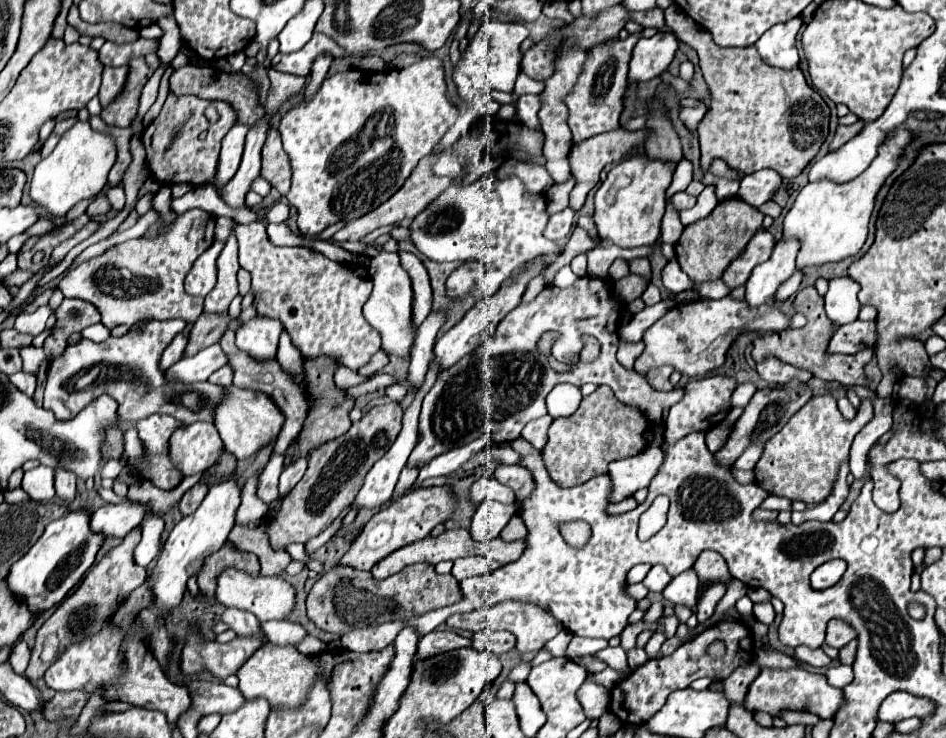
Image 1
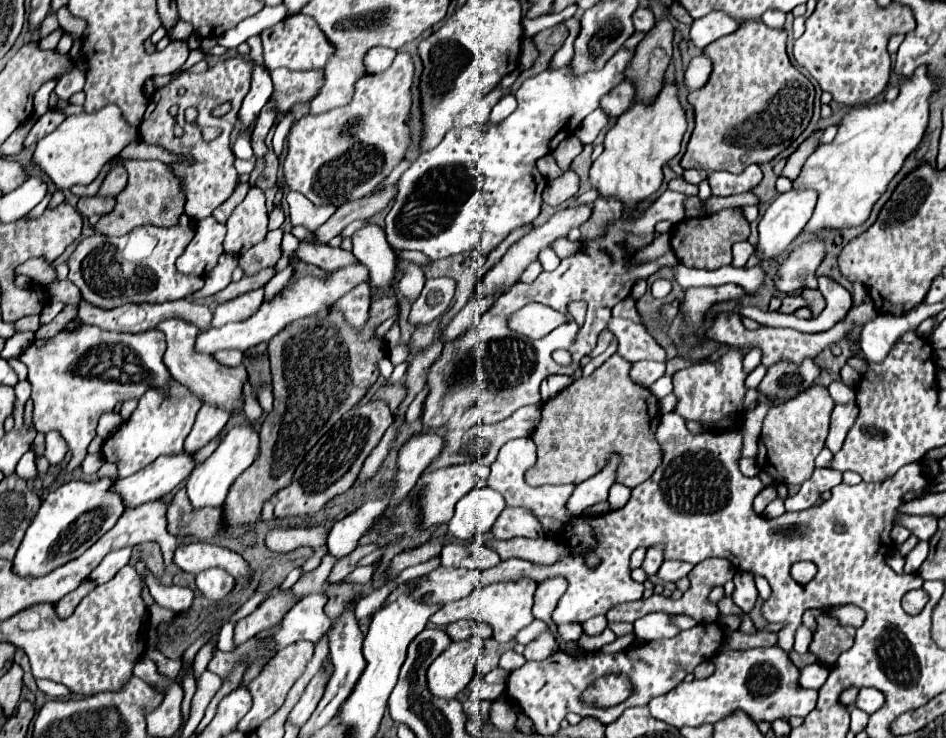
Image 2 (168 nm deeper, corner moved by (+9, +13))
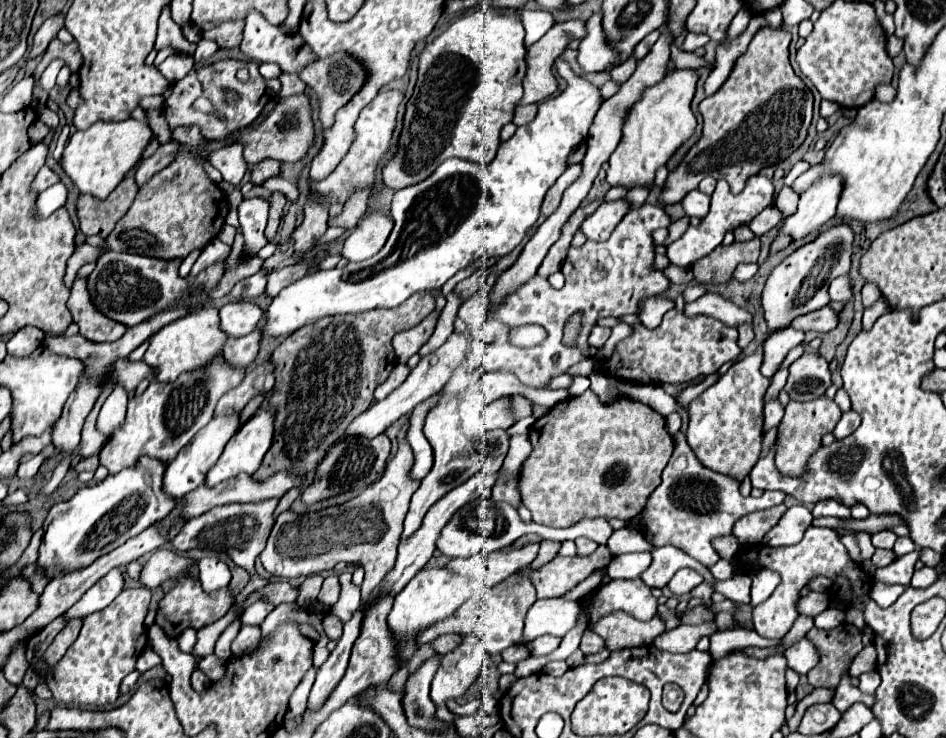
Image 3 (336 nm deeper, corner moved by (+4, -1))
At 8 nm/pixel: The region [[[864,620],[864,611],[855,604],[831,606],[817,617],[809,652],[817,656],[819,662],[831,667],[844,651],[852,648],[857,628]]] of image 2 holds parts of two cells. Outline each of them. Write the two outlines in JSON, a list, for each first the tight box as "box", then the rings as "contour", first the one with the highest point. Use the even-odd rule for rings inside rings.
[{"box":[823,603,865,628],"contour":[[[842,603],[837,606],[831,606],[830,609],[823,612],[825,616],[835,618],[840,625],[851,625],[854,628],[862,626],[865,620],[865,613],[855,604]]]},{"box":[809,615,857,667],"contour":[[[822,615],[817,617],[817,628],[809,652],[817,656],[822,664],[831,667],[839,656],[855,642],[857,628],[851,625],[840,625],[835,618]]]}]

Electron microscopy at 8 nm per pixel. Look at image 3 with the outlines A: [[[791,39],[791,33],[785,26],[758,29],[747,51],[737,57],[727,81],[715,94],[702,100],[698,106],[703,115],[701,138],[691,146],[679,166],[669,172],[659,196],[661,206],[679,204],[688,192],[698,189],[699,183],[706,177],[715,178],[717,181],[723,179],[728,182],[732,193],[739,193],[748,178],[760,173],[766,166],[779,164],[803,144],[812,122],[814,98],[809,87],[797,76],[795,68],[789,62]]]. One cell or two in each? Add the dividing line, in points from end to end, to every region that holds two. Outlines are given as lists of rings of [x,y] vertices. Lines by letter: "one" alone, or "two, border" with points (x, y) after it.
A: one

